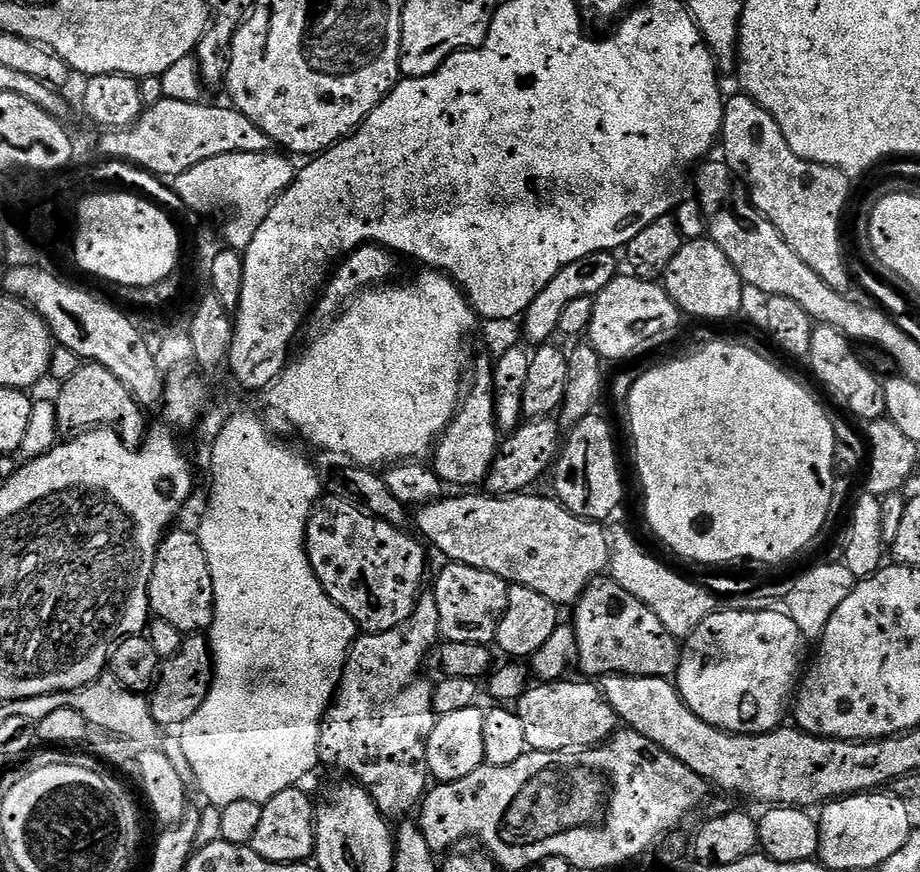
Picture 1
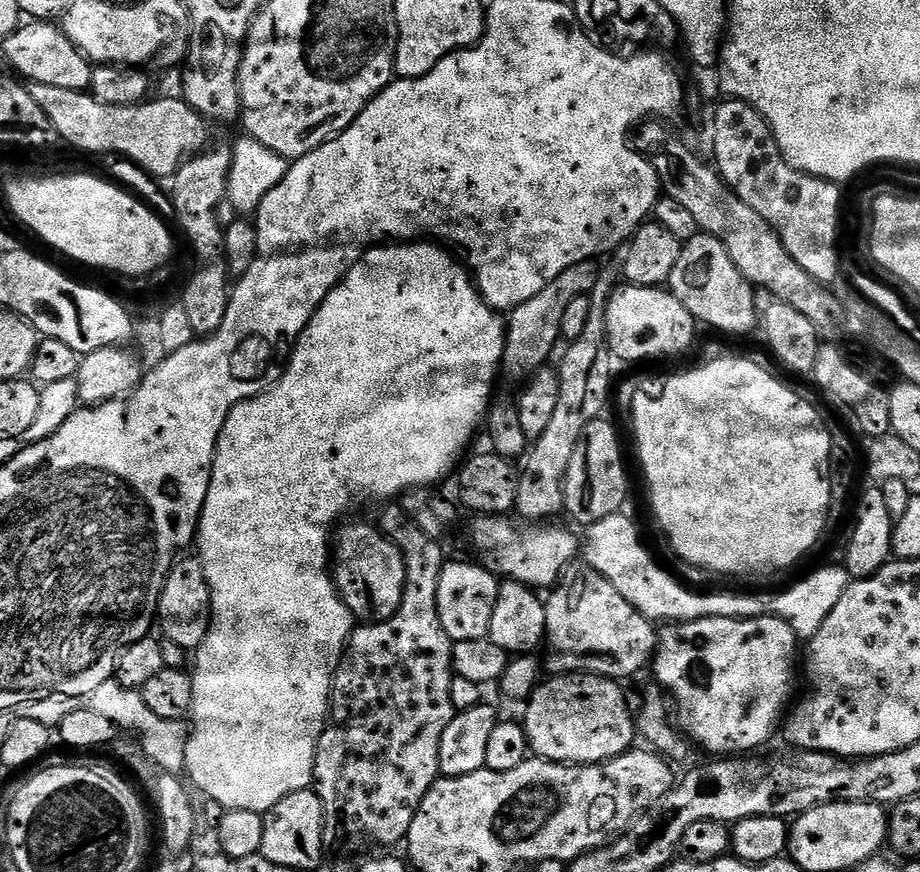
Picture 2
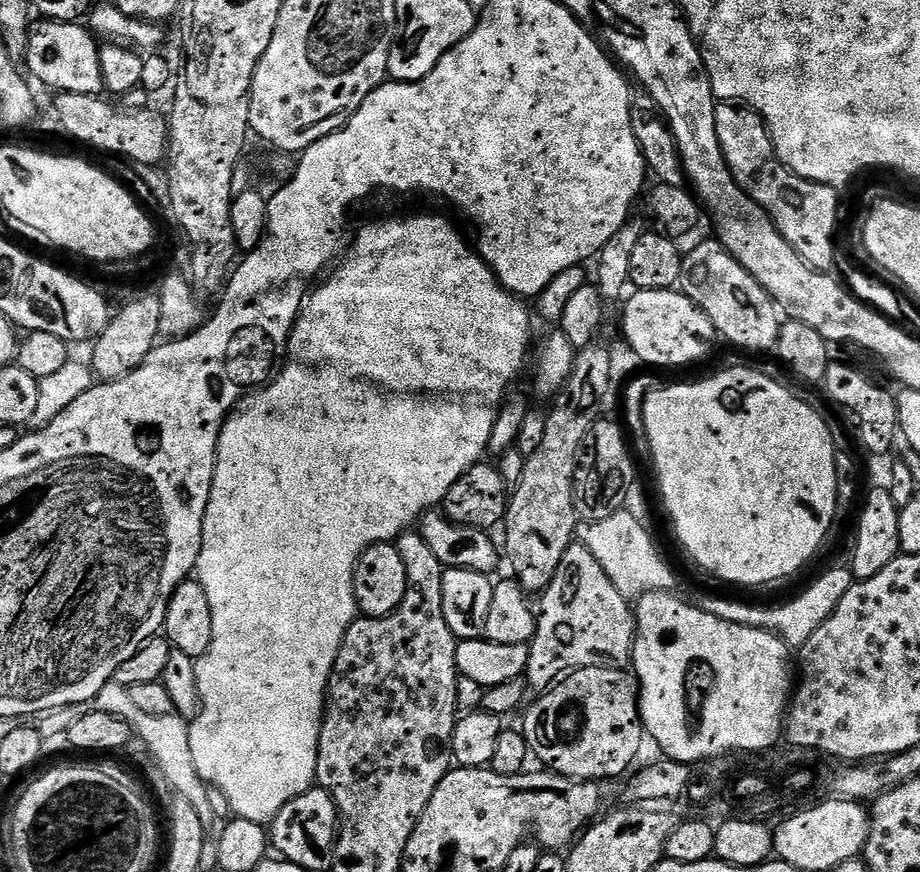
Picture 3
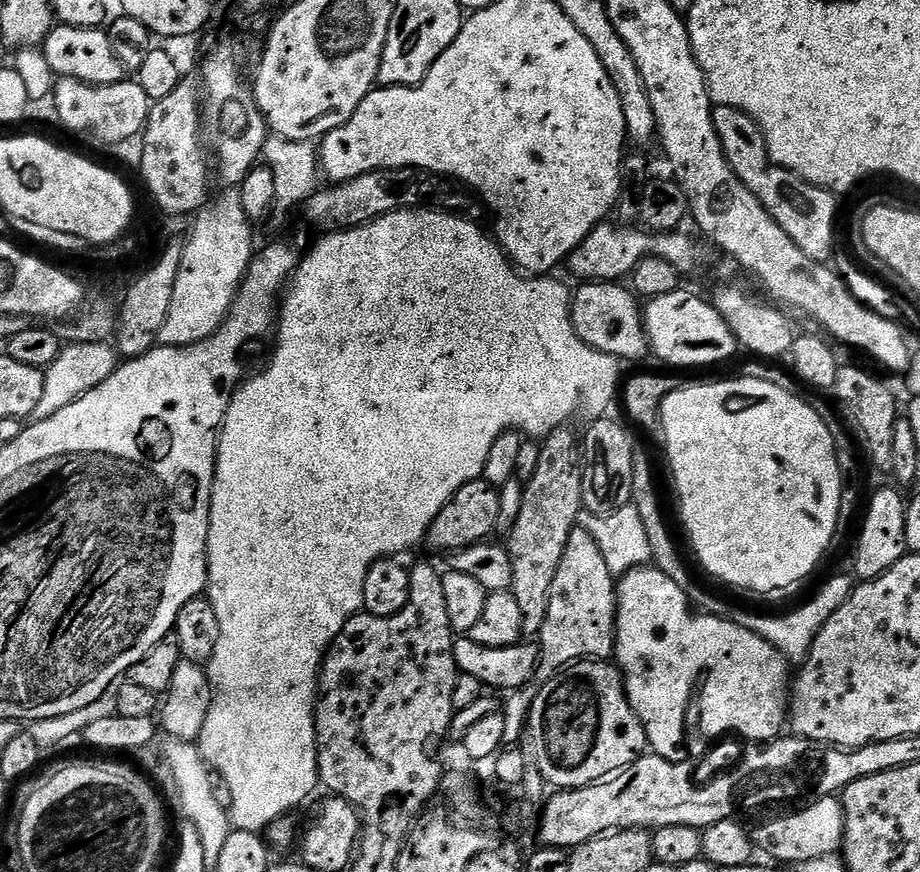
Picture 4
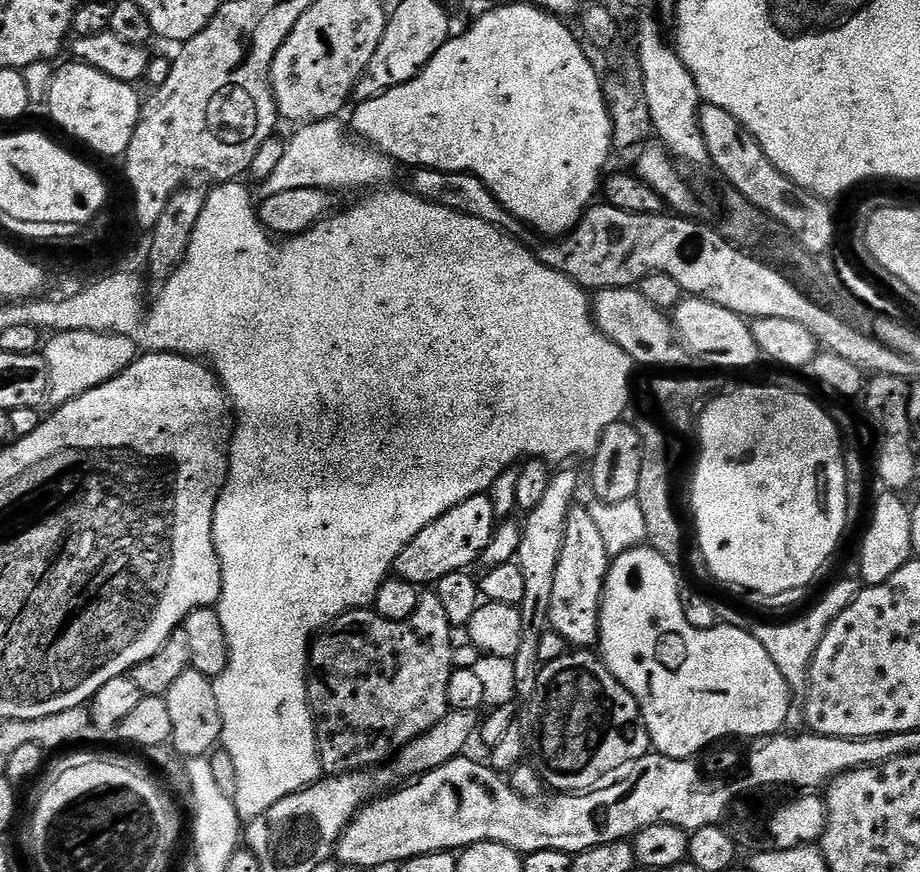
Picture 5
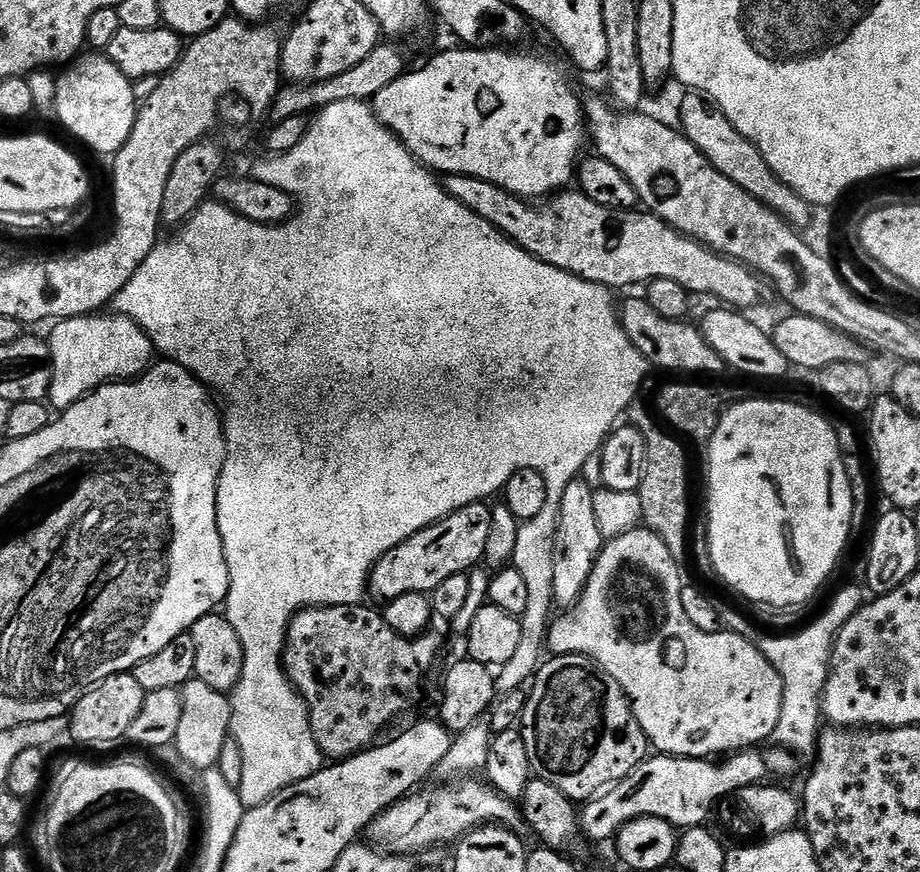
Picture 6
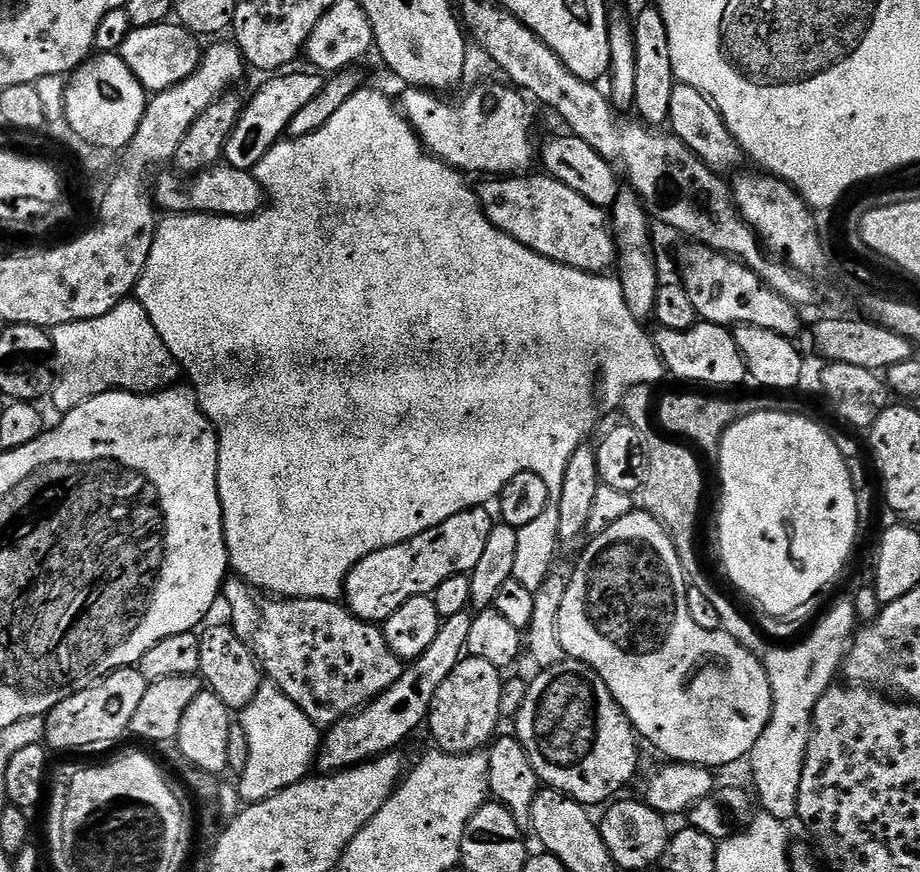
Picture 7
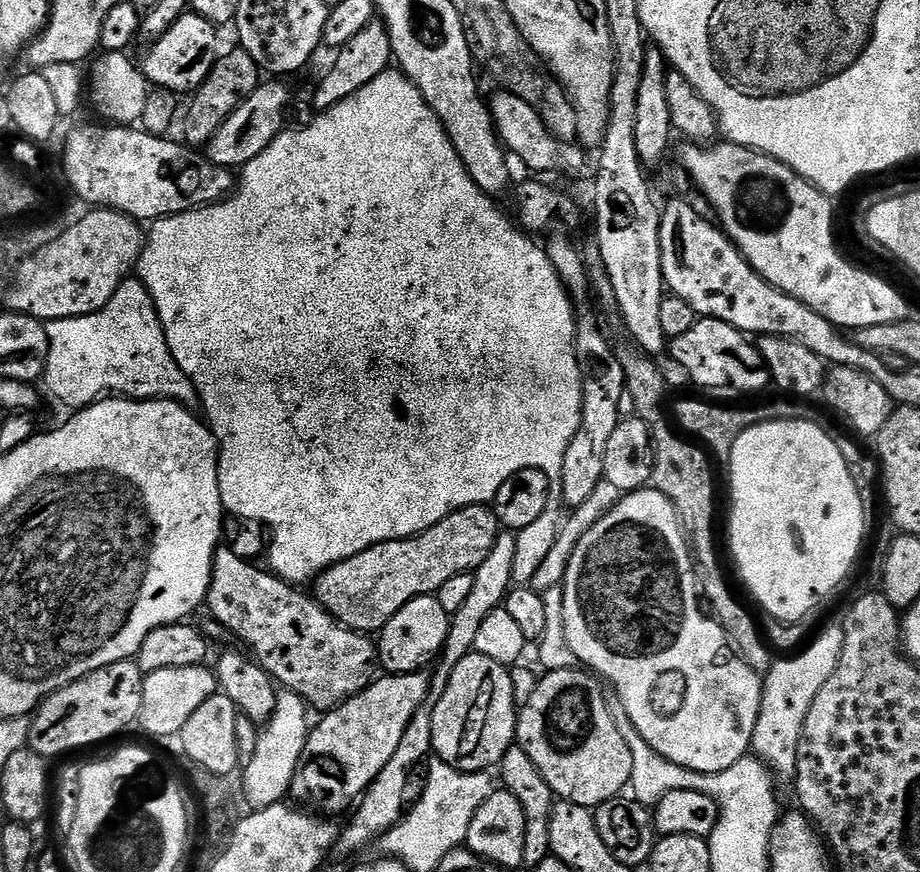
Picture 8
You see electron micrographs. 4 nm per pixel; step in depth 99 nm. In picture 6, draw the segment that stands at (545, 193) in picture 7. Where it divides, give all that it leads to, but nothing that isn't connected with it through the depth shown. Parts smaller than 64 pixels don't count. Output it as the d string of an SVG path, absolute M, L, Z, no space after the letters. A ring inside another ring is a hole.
M445 175L442 183L444 189L455 200L462 202L462 206L466 206L466 210L474 210L478 218L486 218L490 226L497 228L502 235L513 240L519 248L526 250L534 258L558 270L574 274L586 282L600 284L603 288L619 290L619 288L628 288L631 284L644 286L649 280L670 278L674 282L679 282L681 286L686 286L688 293L695 294L697 297L698 295L717 296L720 299L717 301L721 305L733 310L749 310L748 308L754 307L764 296L765 285L761 277L757 276L751 268L738 263L737 260L721 256L705 244L691 240L689 236L674 230L665 220L658 219L647 210L598 206L598 202L594 202L585 192L579 190L561 190L539 202L529 202L521 196L515 196L494 186L494 182L486 182L482 178L473 176Z

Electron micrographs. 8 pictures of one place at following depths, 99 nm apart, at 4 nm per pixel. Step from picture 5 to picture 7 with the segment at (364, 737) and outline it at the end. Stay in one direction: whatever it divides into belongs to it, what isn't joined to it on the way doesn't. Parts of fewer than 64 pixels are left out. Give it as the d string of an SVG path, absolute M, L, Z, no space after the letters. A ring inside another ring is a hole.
M229 578L225 580L222 589L223 603L228 603L228 612L232 615L230 619L230 627L236 631L238 638L242 638L242 642L248 644L253 654L256 655L256 663L260 666L260 671L271 683L277 688L282 689L286 694L286 698L290 698L290 702L294 702L302 710L302 714L306 714L306 718L310 718L310 722L315 724L321 730L327 730L338 721L343 720L346 716L351 716L353 712L358 712L364 708L372 700L376 700L386 690L390 690L390 686L394 684L403 674L406 667L405 661L396 657L394 650L390 650L390 646L386 642L383 631L377 625L371 624L368 620L358 618L349 612L343 603L334 600L297 600L295 598L273 598L271 595L265 594L259 588L253 588L247 580L243 578Z

